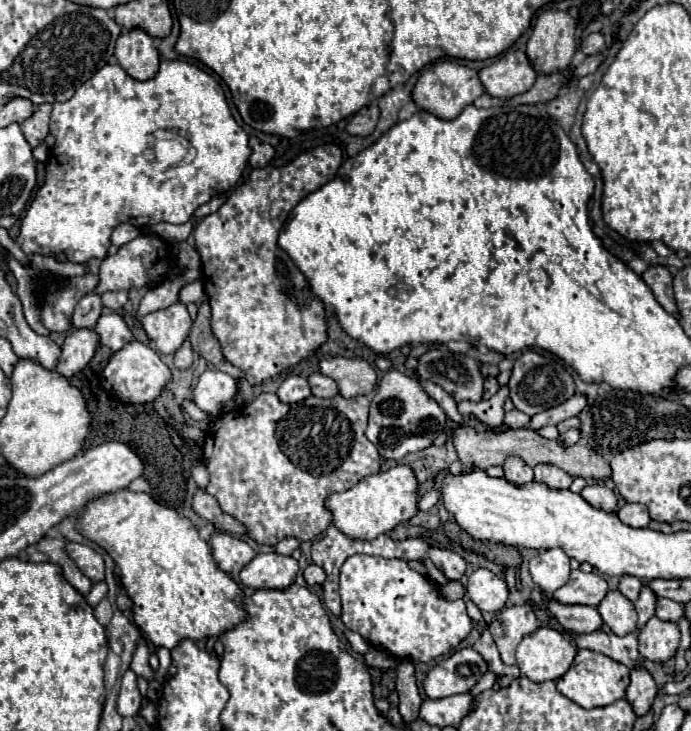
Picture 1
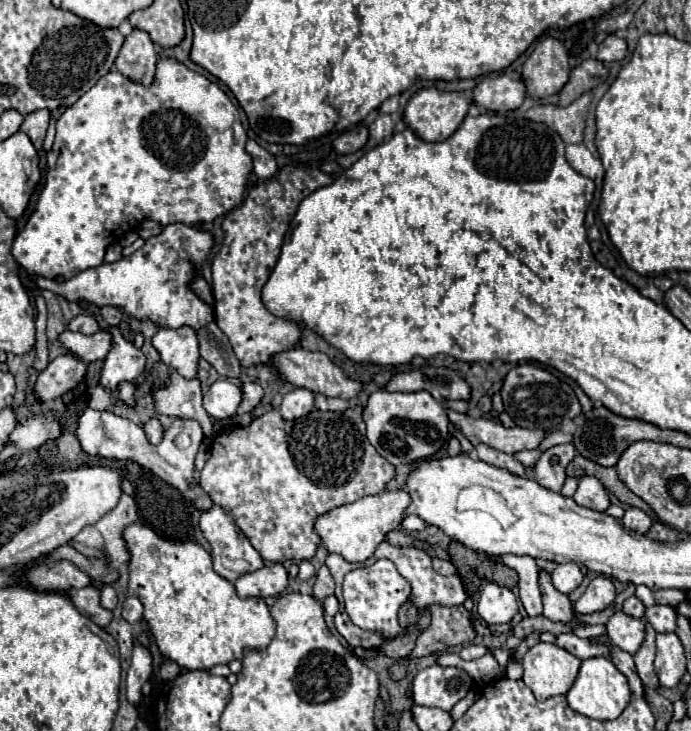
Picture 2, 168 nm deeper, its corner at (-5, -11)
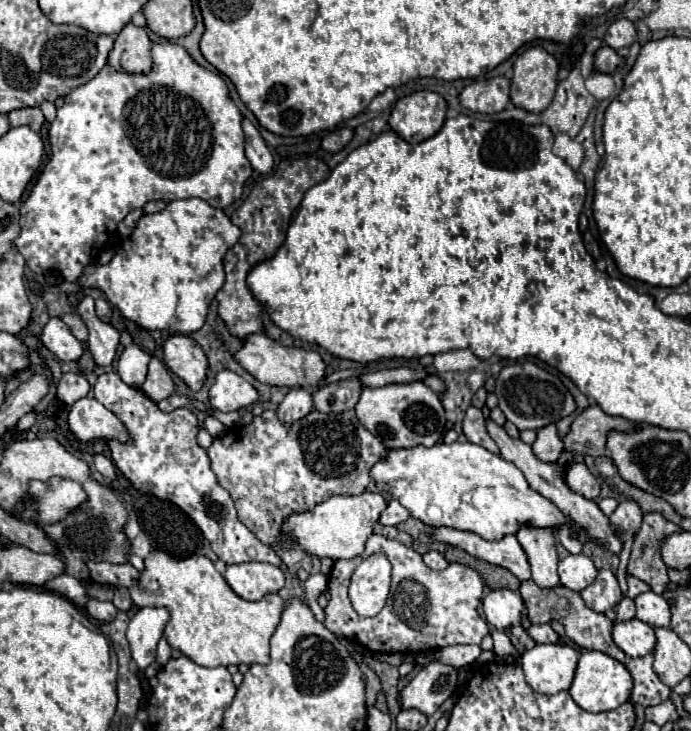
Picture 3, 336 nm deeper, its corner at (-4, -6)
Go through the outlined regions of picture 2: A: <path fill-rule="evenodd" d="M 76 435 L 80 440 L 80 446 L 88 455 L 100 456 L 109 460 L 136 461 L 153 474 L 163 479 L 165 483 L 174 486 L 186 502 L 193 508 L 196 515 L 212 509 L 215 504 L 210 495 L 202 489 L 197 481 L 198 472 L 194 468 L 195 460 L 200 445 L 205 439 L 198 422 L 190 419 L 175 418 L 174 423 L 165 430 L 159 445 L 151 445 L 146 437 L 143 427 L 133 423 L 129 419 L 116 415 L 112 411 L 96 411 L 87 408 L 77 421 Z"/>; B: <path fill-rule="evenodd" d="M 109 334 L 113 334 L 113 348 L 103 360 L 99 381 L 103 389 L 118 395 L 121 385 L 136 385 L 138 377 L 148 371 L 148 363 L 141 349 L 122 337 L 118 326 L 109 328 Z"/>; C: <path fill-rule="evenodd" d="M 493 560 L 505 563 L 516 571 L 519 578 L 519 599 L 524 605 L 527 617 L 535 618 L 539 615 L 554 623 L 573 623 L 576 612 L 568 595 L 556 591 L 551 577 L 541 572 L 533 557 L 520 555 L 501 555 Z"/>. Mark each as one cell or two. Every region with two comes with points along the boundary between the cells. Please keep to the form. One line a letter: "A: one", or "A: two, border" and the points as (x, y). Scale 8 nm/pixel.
A: one
B: one
C: two, border (541, 572), (538, 575), (538, 585), (542, 603), (542, 614)

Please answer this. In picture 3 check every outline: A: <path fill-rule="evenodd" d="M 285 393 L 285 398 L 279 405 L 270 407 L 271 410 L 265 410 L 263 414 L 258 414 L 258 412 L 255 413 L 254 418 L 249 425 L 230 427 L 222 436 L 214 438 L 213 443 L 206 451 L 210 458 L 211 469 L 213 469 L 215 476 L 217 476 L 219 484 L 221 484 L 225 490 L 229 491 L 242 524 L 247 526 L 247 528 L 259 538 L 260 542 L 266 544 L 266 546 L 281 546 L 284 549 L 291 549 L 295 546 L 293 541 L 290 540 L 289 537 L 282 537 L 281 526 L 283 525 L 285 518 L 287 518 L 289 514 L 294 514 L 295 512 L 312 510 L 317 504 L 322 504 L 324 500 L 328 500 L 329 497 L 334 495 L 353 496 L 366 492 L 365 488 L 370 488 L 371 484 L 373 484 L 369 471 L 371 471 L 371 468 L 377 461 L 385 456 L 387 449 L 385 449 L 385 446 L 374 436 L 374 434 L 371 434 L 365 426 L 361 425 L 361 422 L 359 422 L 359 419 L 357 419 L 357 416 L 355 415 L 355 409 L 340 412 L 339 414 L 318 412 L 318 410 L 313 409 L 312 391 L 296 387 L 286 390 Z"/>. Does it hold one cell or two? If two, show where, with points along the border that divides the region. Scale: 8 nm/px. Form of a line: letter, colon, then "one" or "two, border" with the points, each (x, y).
A: two, border (275, 407), (276, 415), (285, 425), (291, 425), (301, 419), (311, 409), (313, 410)

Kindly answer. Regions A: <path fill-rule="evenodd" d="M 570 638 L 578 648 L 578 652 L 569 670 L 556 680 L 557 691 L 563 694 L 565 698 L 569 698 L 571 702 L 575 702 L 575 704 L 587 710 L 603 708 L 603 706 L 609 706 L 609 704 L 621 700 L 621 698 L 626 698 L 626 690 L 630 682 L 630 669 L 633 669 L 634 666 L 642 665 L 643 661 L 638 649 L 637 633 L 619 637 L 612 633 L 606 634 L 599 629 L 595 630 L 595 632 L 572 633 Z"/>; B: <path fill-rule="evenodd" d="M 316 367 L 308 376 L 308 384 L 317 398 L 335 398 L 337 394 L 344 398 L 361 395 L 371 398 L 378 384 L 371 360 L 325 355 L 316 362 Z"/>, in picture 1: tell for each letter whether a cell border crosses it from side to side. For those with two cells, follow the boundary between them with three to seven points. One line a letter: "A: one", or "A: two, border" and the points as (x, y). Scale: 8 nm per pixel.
A: two, border (578, 649), (588, 648), (598, 651), (630, 668)
B: two, border (316, 371), (318, 370), (327, 375), (336, 384), (339, 393)

